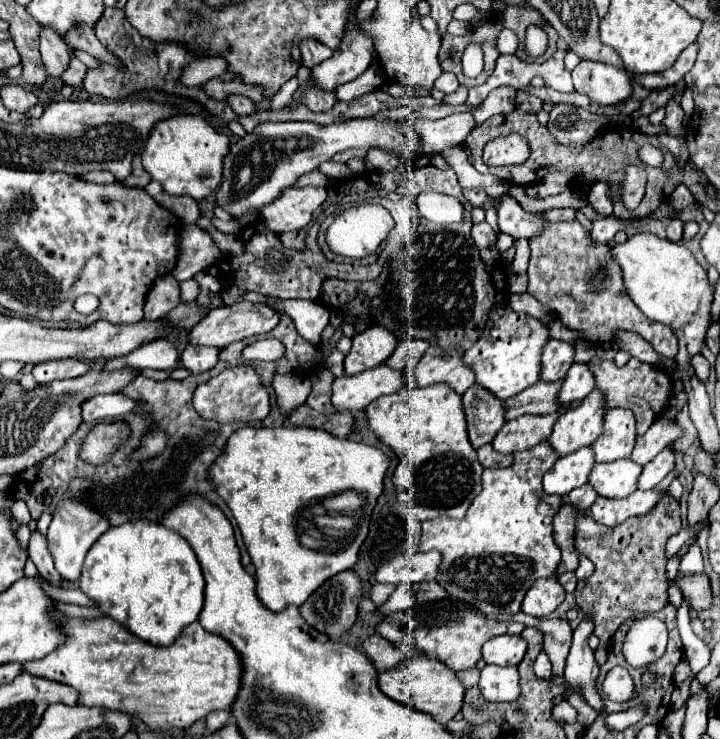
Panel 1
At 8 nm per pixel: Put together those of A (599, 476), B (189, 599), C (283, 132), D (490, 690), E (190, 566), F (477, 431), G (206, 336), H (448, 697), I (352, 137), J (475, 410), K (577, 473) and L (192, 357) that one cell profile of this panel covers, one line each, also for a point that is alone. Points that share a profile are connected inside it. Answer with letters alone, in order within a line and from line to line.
A
B E
C I
D
F J
G
H
K
L

